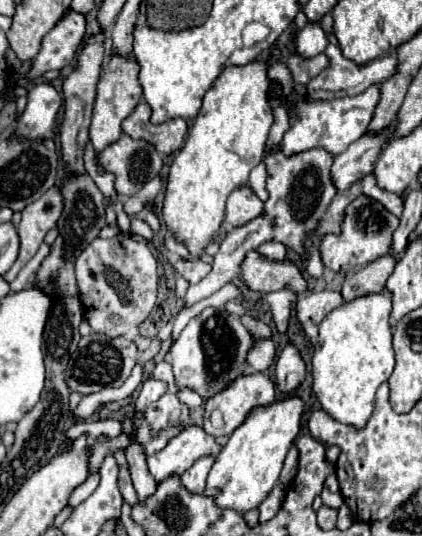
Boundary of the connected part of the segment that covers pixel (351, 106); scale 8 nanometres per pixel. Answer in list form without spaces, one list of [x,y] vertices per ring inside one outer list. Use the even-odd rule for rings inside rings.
[[[373,84],[359,96],[347,96],[329,102],[297,102],[297,106],[289,112],[291,130],[283,136],[281,142],[283,154],[289,156],[315,146],[327,148],[331,154],[345,152],[349,144],[353,144],[367,132],[371,116],[379,104],[379,88],[381,84]]]

